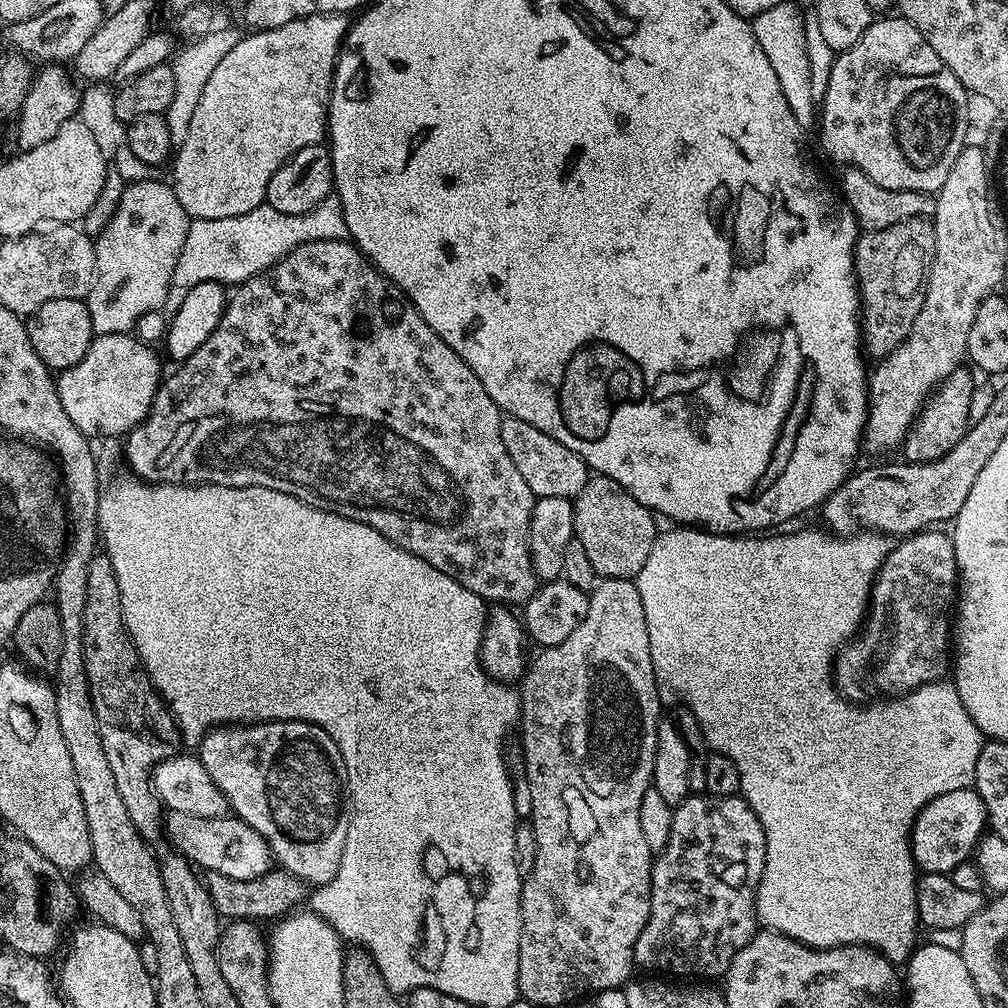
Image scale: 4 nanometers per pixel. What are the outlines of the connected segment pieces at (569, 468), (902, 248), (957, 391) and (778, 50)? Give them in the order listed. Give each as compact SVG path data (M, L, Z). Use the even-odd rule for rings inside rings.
M505 415L500 421L500 433L506 454L510 454L514 466L518 466L518 474L522 474L526 486L530 486L533 497L575 498L590 479L590 469L584 459L574 454L574 450L562 446L558 438L550 438L550 434L538 430L538 426Z
M923 216L886 226L886 230L861 231L857 235L852 266L860 289L862 344L869 357L888 356L910 334L914 318L924 305L924 285L933 258L934 230L931 219Z
M961 366L955 370L934 389L927 402L924 403L916 423L912 425L908 435L904 437L902 445L903 459L909 464L925 464L942 458L958 442L962 442L964 435L968 433L972 420L972 399L977 381L972 381L973 373L967 367Z
M782 2L778 6L770 6L770 10L762 10L751 21L754 38L758 38L758 46L770 58L770 66L774 66L774 74L778 74L778 86L782 86L782 94L786 94L786 102L802 130L808 130L818 118L818 100L812 97L812 64L808 61L808 36L804 33L804 20L794 5Z

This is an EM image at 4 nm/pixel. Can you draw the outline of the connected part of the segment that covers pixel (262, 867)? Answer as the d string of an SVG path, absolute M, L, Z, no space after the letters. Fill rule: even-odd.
M168 812L162 828L166 836L168 832L169 842L176 847L173 849L197 869L226 874L226 878L234 878L235 880L249 880L266 874L273 867L274 857L272 851L268 849L268 843L254 829L246 826L246 822L237 820L231 814L218 817L194 817L181 812Z

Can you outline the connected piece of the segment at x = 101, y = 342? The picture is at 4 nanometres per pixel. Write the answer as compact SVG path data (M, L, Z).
M119 332L105 336L93 335L92 344L86 350L83 358L74 366L63 369L55 377L55 383L58 398L61 399L67 417L86 437L120 435L120 437L123 437L146 418L161 379L160 360L156 357L155 350L150 345L135 340L132 334Z

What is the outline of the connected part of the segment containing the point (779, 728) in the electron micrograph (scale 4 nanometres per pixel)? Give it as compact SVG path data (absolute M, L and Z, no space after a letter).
M672 526L669 532L661 531L657 535L654 546L650 546L650 554L646 558L642 570L634 579L638 586L638 594L642 598L642 610L646 614L646 630L650 634L650 658L654 662L654 674L656 675L657 685L667 695L669 692L670 695L677 696L675 699L679 703L684 704L690 710L694 710L694 718L698 718L698 726L702 726L705 745L713 752L726 754L726 758L730 758L730 762L734 762L734 766L738 766L738 774L740 775L739 795L743 796L746 803L752 807L754 814L758 818L758 822L762 822L762 830L766 838L766 862L762 870L762 878L758 882L758 890L756 891L757 921L765 929L773 932L781 932L783 936L794 938L811 948L841 948L847 944L863 944L865 948L871 948L882 953L886 959L892 961L893 965L900 966L907 961L908 957L912 955L914 949L917 947L916 928L918 929L918 925L920 924L920 915L916 909L918 869L912 857L912 823L916 821L920 811L931 800L938 798L938 794L950 794L950 790L962 790L963 788L970 788L975 785L974 770L978 762L982 737L978 726L974 726L974 718L970 718L970 714L966 714L966 706L962 706L962 698L958 698L958 690L956 689L955 683L948 681L947 684L947 679L944 678L935 680L932 684L918 686L912 692L906 692L891 698L873 699L863 706L859 703L844 699L837 692L834 683L834 661L836 654L857 632L861 631L868 610L868 601L872 598L872 583L876 581L876 572L888 556L890 540L883 532L861 530L851 536L841 538L831 531L823 531L819 532L816 528L804 528L801 532L788 532L785 536L776 536L780 534L721 534L701 530L695 526Z

